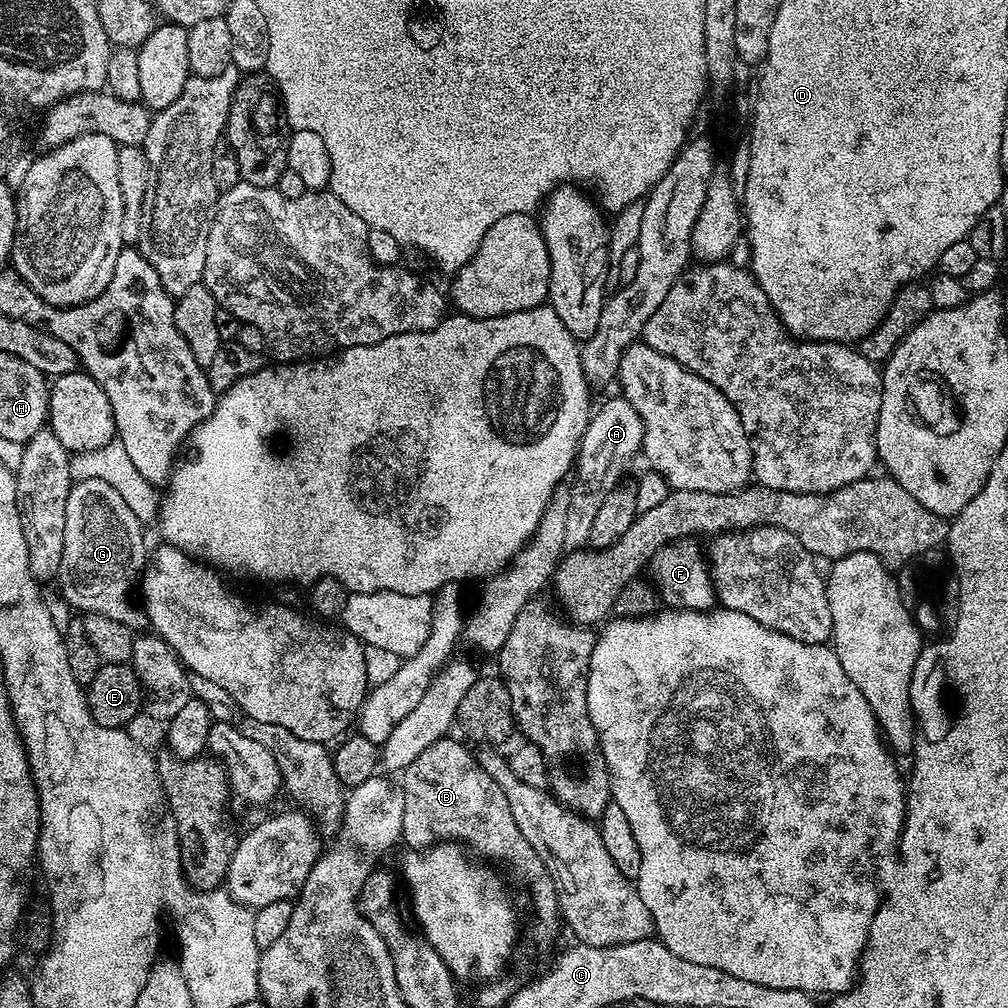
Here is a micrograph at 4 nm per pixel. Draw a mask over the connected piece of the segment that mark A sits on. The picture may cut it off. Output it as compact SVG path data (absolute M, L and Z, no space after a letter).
M623 396L608 399L589 417L588 426L577 449L574 464L574 482L565 503L565 547L578 550L588 544L590 530L602 504L613 491L619 487L624 472L639 457L643 444L643 422L634 406Z

